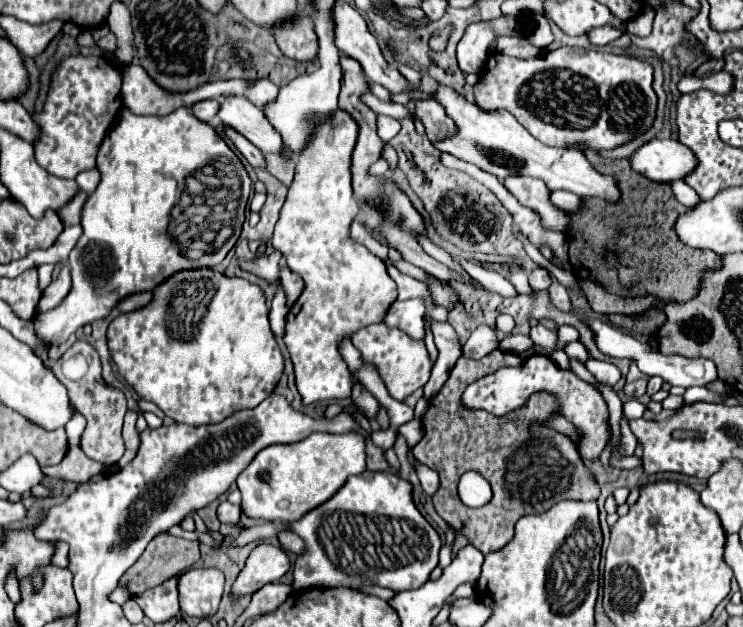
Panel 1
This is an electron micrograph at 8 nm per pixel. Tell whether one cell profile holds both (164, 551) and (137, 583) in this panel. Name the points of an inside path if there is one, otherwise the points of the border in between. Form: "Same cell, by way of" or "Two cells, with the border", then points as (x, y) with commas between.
Same cell, by way of (155, 565)

